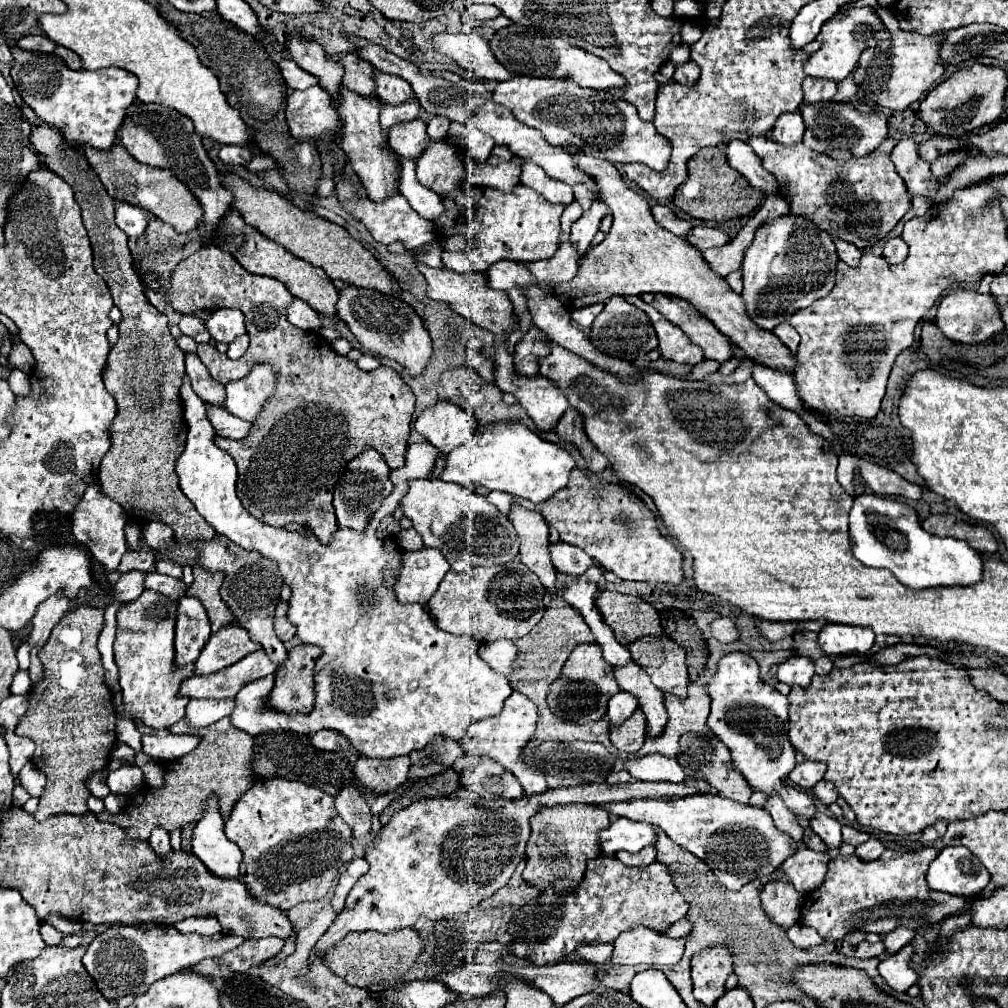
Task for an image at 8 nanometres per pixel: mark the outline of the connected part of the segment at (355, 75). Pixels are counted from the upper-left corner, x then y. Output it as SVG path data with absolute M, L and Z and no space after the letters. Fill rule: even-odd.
M344 54L342 56L332 56L334 60L340 60L344 62L344 84L358 92L358 94L364 94L364 96L370 96L376 88L376 82L374 82L374 74L376 74L376 68L370 66L368 62L364 62L360 56L356 54Z

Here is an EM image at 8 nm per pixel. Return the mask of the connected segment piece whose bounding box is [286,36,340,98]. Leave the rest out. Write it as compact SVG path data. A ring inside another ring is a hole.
M290 36L286 42L286 48L290 50L290 58L304 68L306 72L320 78L320 86L334 98L338 96L340 86L340 62L334 62L326 56L322 46L314 40L302 38L302 36Z

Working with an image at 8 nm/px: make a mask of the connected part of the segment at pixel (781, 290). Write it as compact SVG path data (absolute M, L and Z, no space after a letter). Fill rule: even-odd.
M784 216L778 220L772 220L768 224L762 224L756 230L754 242L746 250L744 264L742 264L742 274L744 274L744 306L746 314L764 330L774 330L782 320L788 320L796 310L810 306L814 300L826 296L832 286L834 286L834 276L836 276L836 246L832 238L818 230L814 222L802 218L802 216Z

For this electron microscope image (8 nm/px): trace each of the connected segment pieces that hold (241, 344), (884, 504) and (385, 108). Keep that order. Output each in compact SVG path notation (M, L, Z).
M244 334L244 336L236 338L236 340L230 344L230 348L228 348L228 358L230 358L230 360L238 360L238 358L244 356L246 350L248 350L248 336Z
M860 494L850 510L850 540L854 556L872 568L890 570L904 586L922 590L936 586L970 586L982 580L982 556L966 542L932 536L922 530L916 510L910 504L882 498L878 494Z
M412 98L404 104L398 104L398 106L390 106L390 104L380 102L380 109L380 125L382 129L387 130L394 124L416 118L418 110L420 110L420 104L418 104L416 98Z

